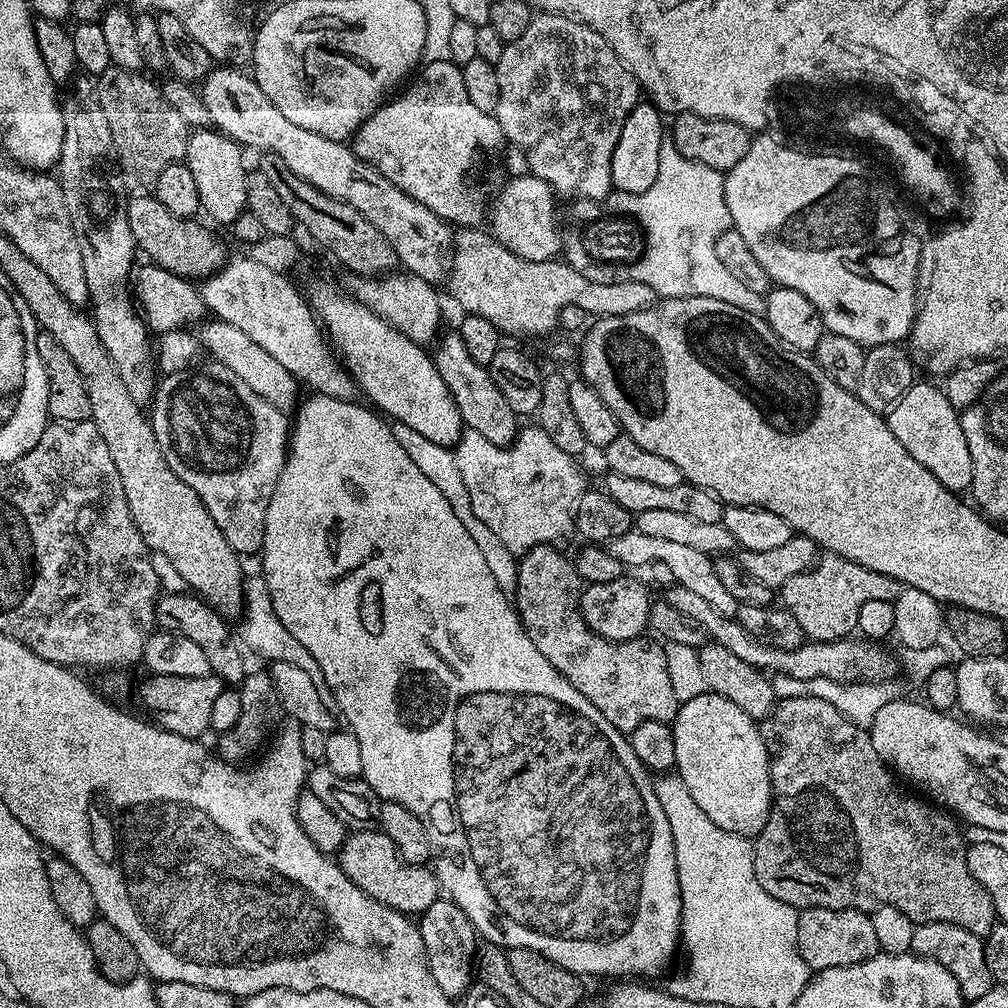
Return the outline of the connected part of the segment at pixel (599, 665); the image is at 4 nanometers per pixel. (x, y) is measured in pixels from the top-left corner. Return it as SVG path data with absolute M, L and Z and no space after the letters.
M539 544L534 546L531 552L523 553L518 560L514 612L518 617L519 627L524 629L524 634L530 638L530 642L538 646L541 660L545 660L548 667L563 676L572 691L579 692L591 707L602 710L605 724L612 725L613 729L621 734L630 734L635 728L642 726L642 722L667 724L675 720L682 700L681 697L676 697L676 688L672 685L668 656L664 653L665 645L655 639L648 640L649 638L614 642L594 634L594 630L586 626L586 618L582 618L582 581L576 575L576 565L569 557L567 560L560 551L559 547L551 544Z

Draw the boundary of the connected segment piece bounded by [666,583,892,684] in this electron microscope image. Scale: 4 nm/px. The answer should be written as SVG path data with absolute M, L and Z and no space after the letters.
M674 583L667 589L666 599L674 610L686 614L686 618L703 628L715 643L726 646L730 654L750 662L750 666L759 668L768 674L790 676L795 680L833 680L837 684L858 684L861 682L883 681L892 670L892 662L883 652L881 645L863 638L845 638L842 640L821 640L806 642L794 650L778 650L750 634L737 620L723 616L714 606L709 606L698 594L686 590L686 586Z

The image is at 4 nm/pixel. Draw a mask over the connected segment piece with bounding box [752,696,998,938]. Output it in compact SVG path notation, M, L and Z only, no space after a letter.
M802 696L800 698L786 698L780 700L772 709L769 716L765 716L758 724L764 745L768 751L768 769L772 779L772 813L768 816L766 826L754 837L752 853L754 854L754 874L766 890L774 898L786 902L791 908L803 910L805 908L857 908L859 912L872 913L878 906L894 906L906 914L915 925L926 922L950 922L954 926L962 926L962 930L970 930L970 934L981 938L988 935L988 932L997 924L998 917L994 910L994 902L990 894L970 874L970 866L966 862L968 853L964 833L958 827L957 821L947 811L933 806L927 799L919 795L911 796L903 792L896 783L897 777L893 775L884 759L874 750L868 728L859 728L838 706L832 706L822 698L813 696Z

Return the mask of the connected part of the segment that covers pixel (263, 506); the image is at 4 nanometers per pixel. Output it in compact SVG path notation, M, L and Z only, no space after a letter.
M217 362L209 363L205 368L167 373L157 383L150 405L150 423L166 466L202 498L206 510L210 510L210 518L226 534L226 542L238 554L259 553L264 547L266 510L290 451L290 420L279 408L270 406L266 398L258 398L233 370Z

